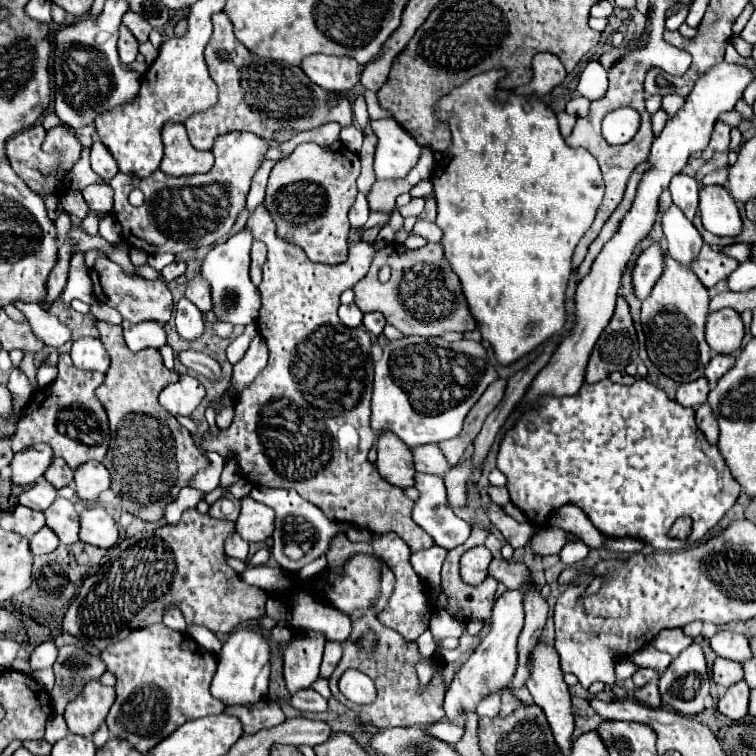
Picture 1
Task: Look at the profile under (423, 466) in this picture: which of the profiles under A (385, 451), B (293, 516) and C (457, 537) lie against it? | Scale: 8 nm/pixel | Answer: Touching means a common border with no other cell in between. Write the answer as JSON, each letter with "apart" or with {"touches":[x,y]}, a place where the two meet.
{"A":{"touches":[413,461]},"B":"apart","C":{"touches":[431,474]}}

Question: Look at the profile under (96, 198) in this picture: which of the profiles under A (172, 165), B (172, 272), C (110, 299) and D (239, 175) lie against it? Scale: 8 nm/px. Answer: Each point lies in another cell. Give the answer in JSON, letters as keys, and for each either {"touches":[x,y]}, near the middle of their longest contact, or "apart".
{"A":"apart","B":"apart","C":"apart","D":{"touches":[113,196]}}

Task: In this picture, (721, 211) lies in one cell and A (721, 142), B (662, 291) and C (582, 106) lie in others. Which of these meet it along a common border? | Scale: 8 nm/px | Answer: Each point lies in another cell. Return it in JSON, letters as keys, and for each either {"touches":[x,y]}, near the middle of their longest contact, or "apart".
{"A":"apart","B":"apart","C":"apart"}

